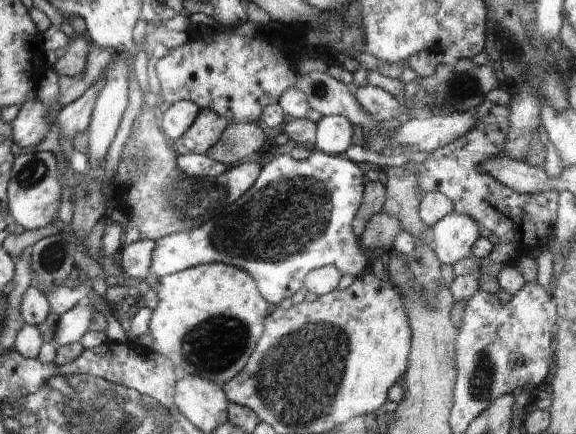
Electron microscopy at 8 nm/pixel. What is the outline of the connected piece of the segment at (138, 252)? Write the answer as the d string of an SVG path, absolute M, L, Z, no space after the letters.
M139 239L132 244L125 245L121 250L121 259L118 264L124 272L125 278L130 278L133 283L146 279L152 252L155 251L155 242L150 239Z

